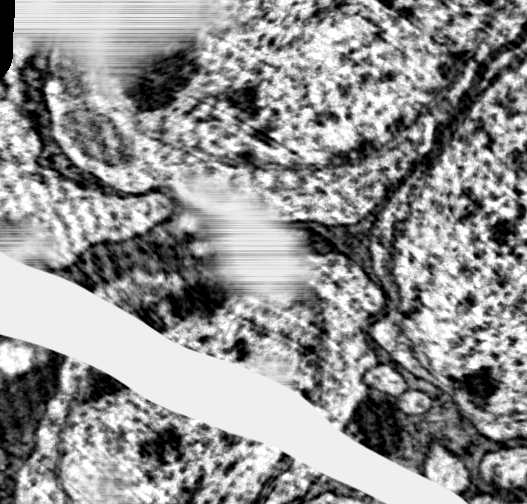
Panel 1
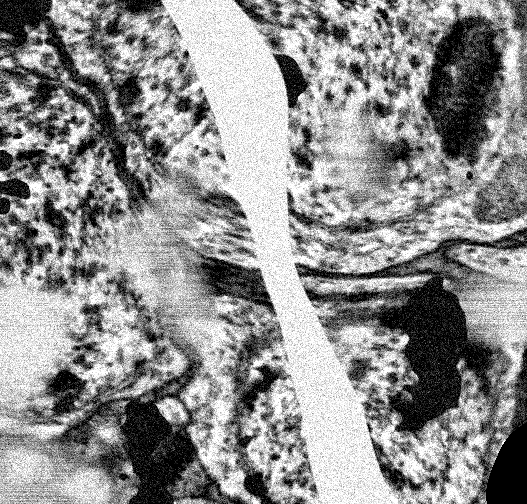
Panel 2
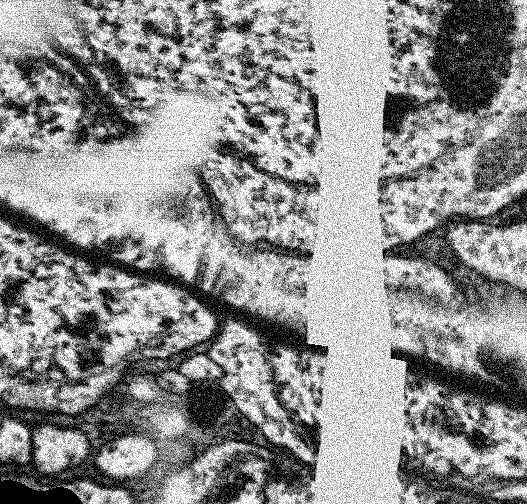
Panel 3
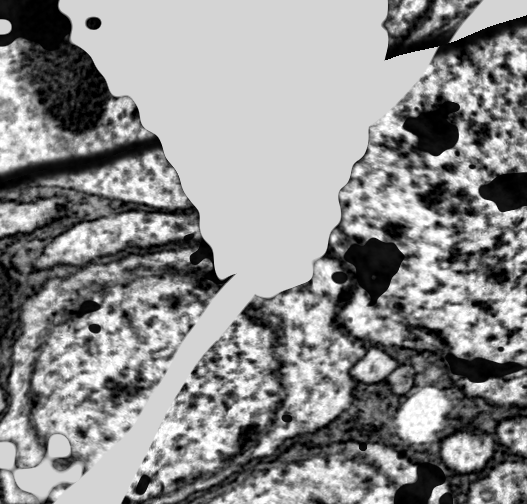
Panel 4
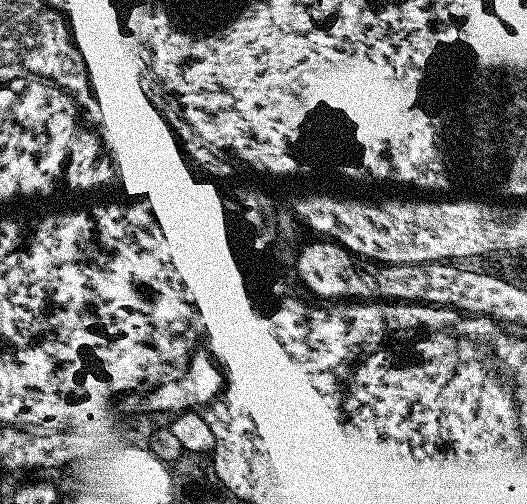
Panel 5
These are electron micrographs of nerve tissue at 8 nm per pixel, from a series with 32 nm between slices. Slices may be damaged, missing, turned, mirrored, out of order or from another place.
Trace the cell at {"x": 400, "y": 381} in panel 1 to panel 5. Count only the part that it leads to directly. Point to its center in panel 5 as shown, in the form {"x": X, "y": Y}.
{"x": 191, "y": 430}

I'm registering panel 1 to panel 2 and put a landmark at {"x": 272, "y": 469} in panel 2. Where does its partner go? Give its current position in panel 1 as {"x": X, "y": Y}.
{"x": 245, "y": 483}

